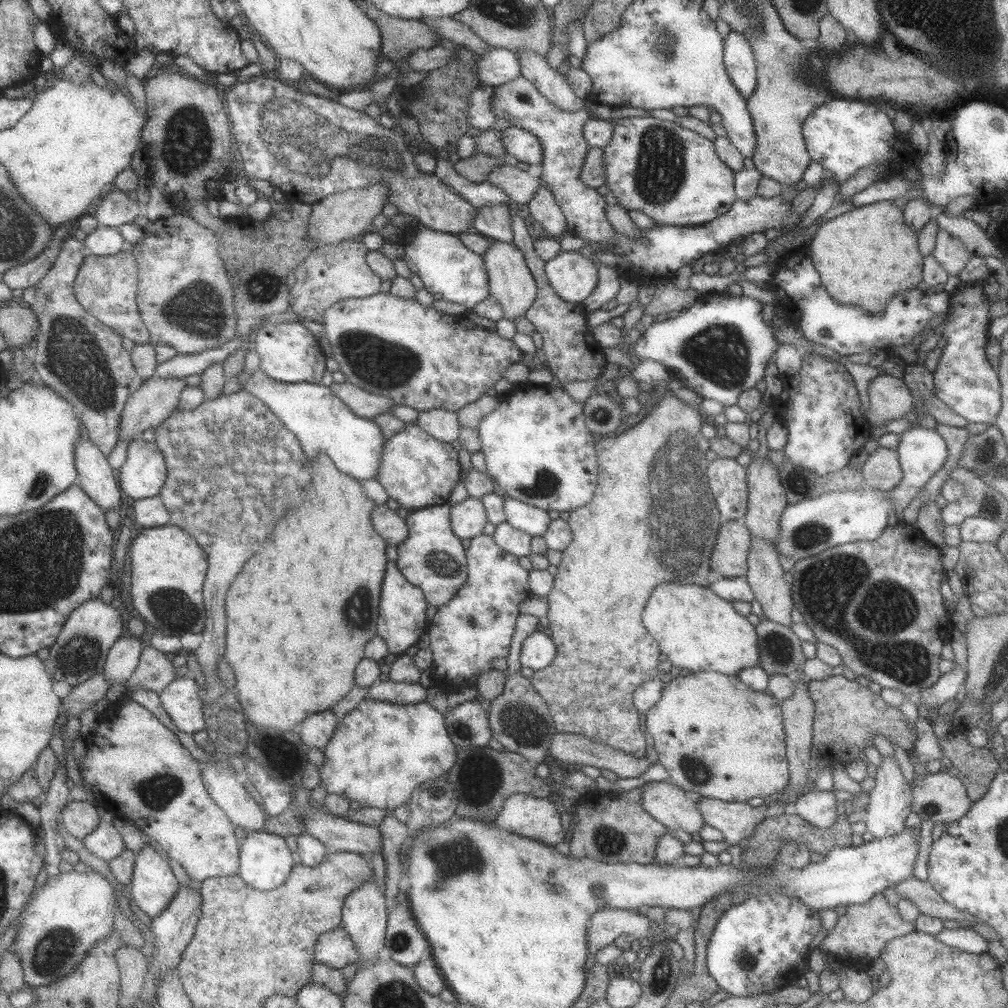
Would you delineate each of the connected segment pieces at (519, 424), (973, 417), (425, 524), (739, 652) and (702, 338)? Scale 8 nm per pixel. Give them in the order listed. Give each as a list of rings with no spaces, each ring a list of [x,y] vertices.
[[[538,386],[501,396],[498,406],[480,421],[477,429],[486,473],[504,490],[505,497],[558,512],[570,512],[592,500],[598,482],[597,437],[586,426],[583,404],[573,400],[564,388]]]
[[[989,278],[985,280],[974,280],[973,282],[961,282],[957,291],[951,293],[950,323],[946,325],[943,336],[947,338],[947,344],[942,349],[942,356],[936,370],[933,372],[933,384],[935,396],[944,404],[947,404],[956,414],[963,416],[969,422],[980,422],[980,424],[994,425],[996,417],[1001,411],[1001,382],[999,374],[994,368],[985,351],[985,340],[990,337],[988,327],[991,319],[988,319],[988,309],[990,302],[986,301],[984,294],[984,282],[987,284]]]
[[[446,502],[411,510],[405,521],[408,536],[396,545],[398,558],[395,563],[404,578],[422,590],[427,604],[442,607],[454,599],[468,576],[464,546],[451,527],[451,506]]]
[[[668,581],[658,584],[642,614],[646,630],[660,644],[672,665],[691,672],[711,671],[737,676],[742,670],[758,666],[758,633],[746,616],[719,598],[709,587]]]
[[[727,293],[709,294],[691,304],[687,309],[682,309],[678,316],[662,322],[653,322],[641,334],[634,350],[641,361],[650,358],[672,370],[676,376],[692,391],[703,399],[714,399],[724,407],[736,405],[742,392],[755,388],[756,384],[764,378],[764,368],[772,360],[772,356],[779,347],[774,336],[774,330],[764,323],[762,317],[762,303],[745,294],[730,296]]]

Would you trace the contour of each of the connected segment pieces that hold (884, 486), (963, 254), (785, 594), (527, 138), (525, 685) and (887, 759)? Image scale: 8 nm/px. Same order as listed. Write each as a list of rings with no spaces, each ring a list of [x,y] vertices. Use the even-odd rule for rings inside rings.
[[[882,446],[869,454],[861,471],[867,486],[884,491],[897,486],[903,477],[897,454],[896,449]]]
[[[939,229],[937,232],[936,247],[934,248],[933,256],[950,275],[958,275],[959,272],[962,272],[962,270],[966,268],[970,258],[972,258],[970,254],[968,254],[966,244],[964,244],[962,240],[953,237],[945,230]]]
[[[752,536],[747,558],[746,580],[749,582],[755,600],[760,602],[764,611],[764,618],[791,628],[791,611],[794,607],[790,583],[784,581],[784,570],[779,561],[779,552],[766,539]]]
[[[511,126],[500,130],[502,145],[506,154],[515,157],[518,161],[528,163],[528,165],[539,165],[544,158],[542,143],[528,131]]]
[[[522,673],[505,678],[504,690],[487,704],[489,726],[494,745],[516,752],[518,746],[540,745],[540,762],[548,754],[550,741],[556,735],[554,719],[547,702],[533,689],[532,681]]]
[[[895,755],[882,756],[881,764],[877,767],[875,787],[868,794],[867,818],[864,820],[867,824],[867,831],[871,832],[876,839],[902,832],[902,829],[906,827],[906,818],[911,812],[912,791]]]

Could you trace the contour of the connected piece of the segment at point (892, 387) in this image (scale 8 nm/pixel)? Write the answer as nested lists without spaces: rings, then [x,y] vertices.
[[[878,375],[868,388],[870,405],[864,415],[871,428],[876,429],[887,420],[905,417],[913,410],[913,397],[902,378]]]

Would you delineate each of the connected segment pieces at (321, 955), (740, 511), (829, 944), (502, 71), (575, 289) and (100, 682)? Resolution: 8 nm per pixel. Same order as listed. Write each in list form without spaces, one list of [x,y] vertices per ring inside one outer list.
[[[342,928],[322,933],[315,946],[315,960],[341,969],[356,962],[359,952],[352,937]]]
[[[716,458],[707,466],[707,482],[725,520],[744,523],[748,504],[747,470],[735,458]]]
[[[883,893],[875,894],[864,904],[849,904],[845,911],[846,914],[838,917],[835,927],[828,932],[819,948],[834,953],[836,960],[842,964],[842,968],[852,966],[866,972],[871,982],[873,975],[869,970],[874,964],[874,959],[881,956],[882,949],[886,948],[891,940],[914,932],[915,923],[904,920],[897,907],[891,906]]]
[[[492,47],[485,53],[477,55],[475,72],[480,86],[497,87],[521,76],[520,63],[513,50]]]
[[[560,252],[546,261],[550,286],[566,302],[582,303],[598,284],[598,269],[578,252]]]
[[[103,673],[95,674],[82,684],[73,686],[69,694],[61,698],[61,713],[67,714],[68,718],[79,718],[84,710],[92,708],[93,704],[102,700],[112,686]]]

